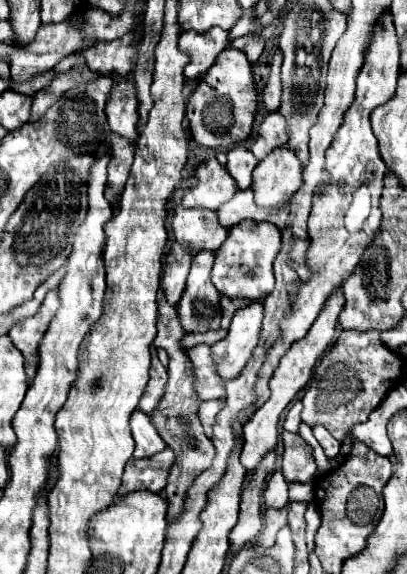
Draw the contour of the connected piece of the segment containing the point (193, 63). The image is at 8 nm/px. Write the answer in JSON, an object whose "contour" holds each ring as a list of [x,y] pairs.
{"contour":[[[213,27],[207,33],[197,31],[185,31],[179,37],[179,45],[183,53],[189,55],[189,65],[185,67],[185,75],[189,79],[195,79],[199,75],[205,75],[205,71],[213,65],[219,51],[223,51],[229,43],[227,31]]]}

